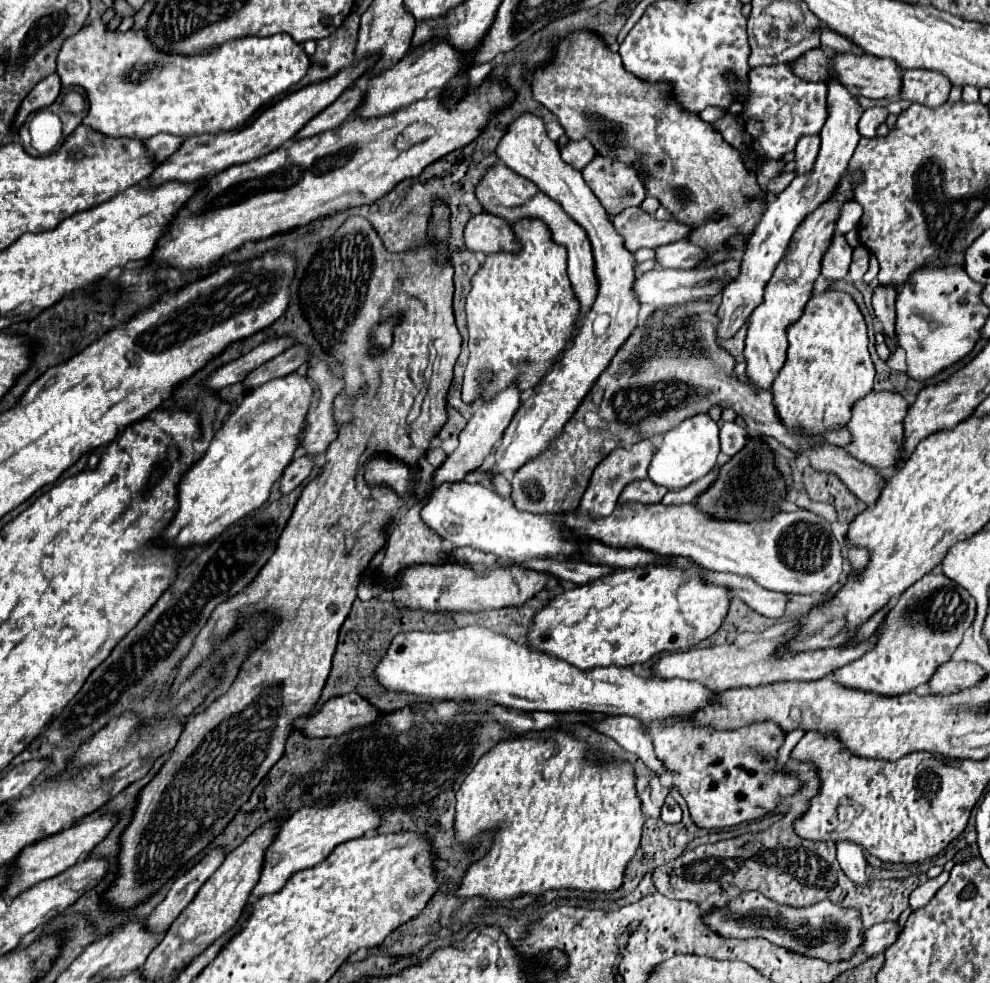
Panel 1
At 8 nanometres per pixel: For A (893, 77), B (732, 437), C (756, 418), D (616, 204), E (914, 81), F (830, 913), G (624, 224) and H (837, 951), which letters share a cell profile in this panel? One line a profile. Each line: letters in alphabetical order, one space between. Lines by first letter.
A
B
C
D
E
F H
G

